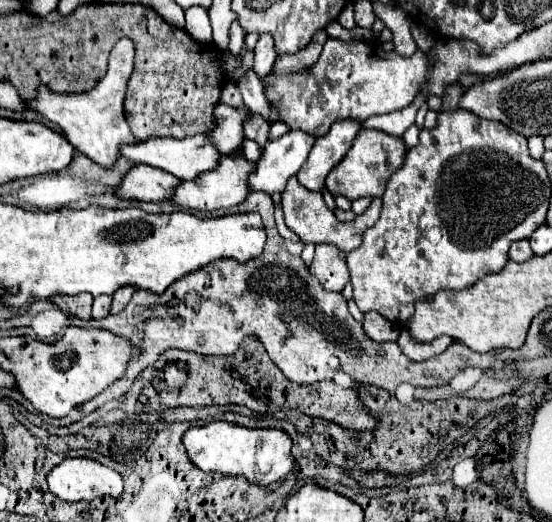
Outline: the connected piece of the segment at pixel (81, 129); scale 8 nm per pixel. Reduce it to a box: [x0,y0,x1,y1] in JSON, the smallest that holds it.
[23,38,137,166]

